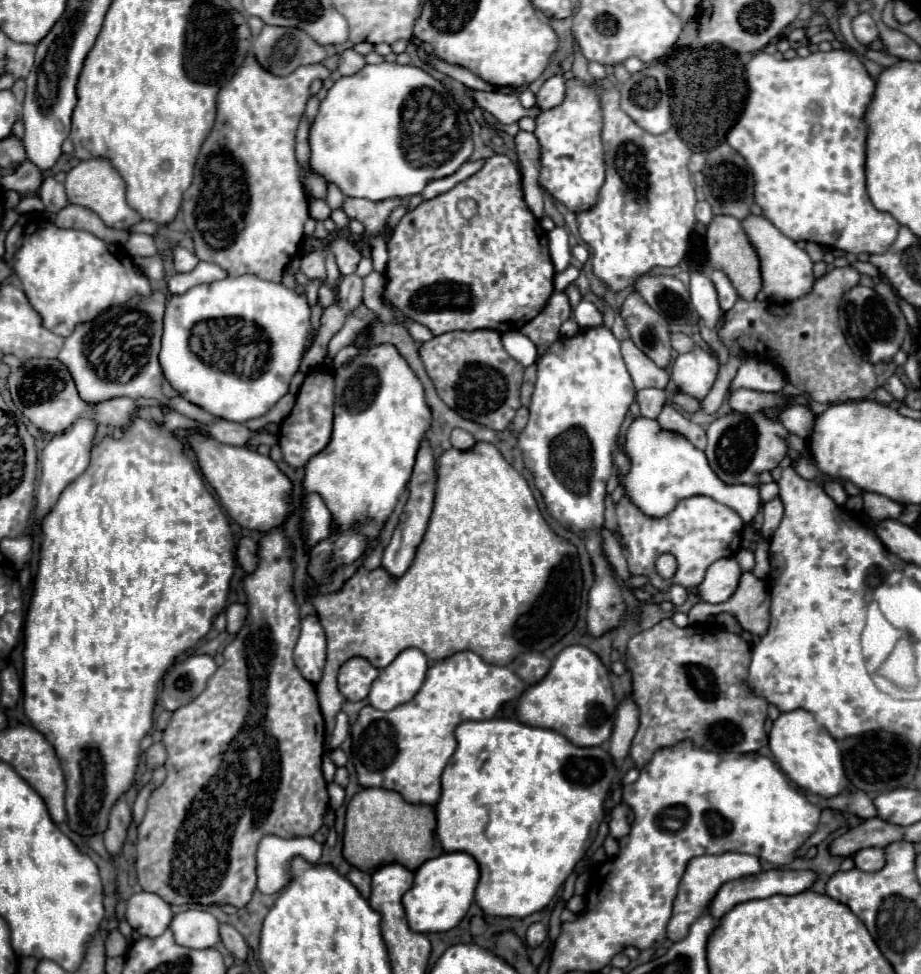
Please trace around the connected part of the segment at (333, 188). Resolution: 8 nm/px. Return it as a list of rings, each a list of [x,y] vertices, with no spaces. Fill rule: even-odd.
[[[328,184],[328,190],[326,190],[326,202],[328,202],[328,206],[334,210],[334,208],[340,208],[342,206],[342,202],[344,202],[344,194],[342,194],[342,190],[336,186],[336,184]]]

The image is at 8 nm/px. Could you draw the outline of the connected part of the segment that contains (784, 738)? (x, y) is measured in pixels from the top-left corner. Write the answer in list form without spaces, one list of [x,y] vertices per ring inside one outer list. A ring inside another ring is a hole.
[[[794,710],[794,712],[780,714],[778,720],[774,720],[772,724],[768,744],[778,766],[800,788],[822,798],[834,798],[844,792],[854,792],[854,786],[846,782],[846,774],[842,766],[842,752],[836,740],[826,732],[826,728],[810,712]]]

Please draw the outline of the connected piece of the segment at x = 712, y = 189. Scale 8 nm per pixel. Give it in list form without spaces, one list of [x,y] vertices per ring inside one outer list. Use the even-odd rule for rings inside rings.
[[[724,142],[708,152],[706,166],[704,166],[702,174],[706,176],[704,194],[706,194],[706,200],[710,202],[712,212],[716,216],[728,214],[728,216],[734,216],[738,220],[744,220],[750,216],[750,206],[754,204],[754,178],[752,178],[750,166],[742,158],[742,154],[738,154],[734,148],[730,148]]]

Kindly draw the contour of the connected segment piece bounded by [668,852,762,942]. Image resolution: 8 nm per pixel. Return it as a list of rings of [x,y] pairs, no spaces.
[[[724,852],[724,854],[718,854],[718,856],[698,856],[698,858],[692,858],[688,862],[688,868],[686,868],[684,878],[680,882],[680,888],[678,888],[678,896],[676,896],[676,902],[674,902],[674,912],[672,912],[672,918],[668,922],[668,938],[672,942],[682,940],[688,934],[690,924],[694,920],[698,920],[702,914],[708,912],[714,896],[718,894],[718,890],[726,882],[758,874],[760,870],[762,870],[760,868],[760,860],[756,856],[750,856],[750,854]]]

